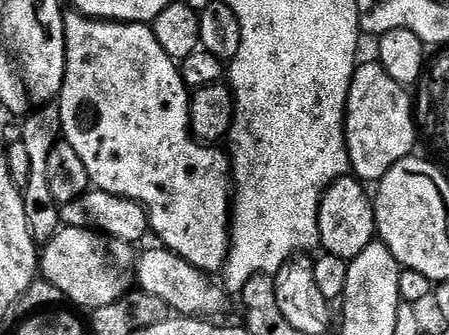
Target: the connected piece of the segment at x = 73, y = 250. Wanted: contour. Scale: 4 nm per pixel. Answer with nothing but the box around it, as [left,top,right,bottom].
[40,227,127,310]

